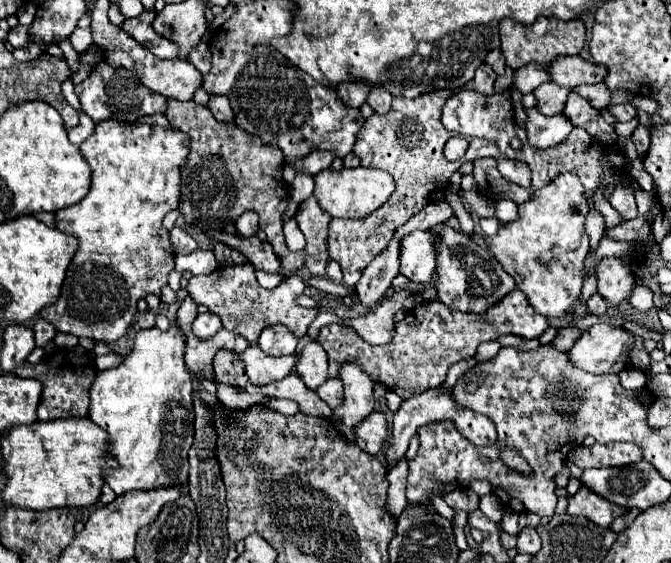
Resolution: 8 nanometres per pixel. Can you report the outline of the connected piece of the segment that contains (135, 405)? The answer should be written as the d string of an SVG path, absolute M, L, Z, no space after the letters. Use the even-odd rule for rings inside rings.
M171 325L169 331L141 329L135 335L135 347L125 357L125 361L117 369L99 371L93 387L89 391L89 419L97 427L109 433L107 453L117 461L117 467L103 471L105 483L115 491L115 495L123 495L127 491L151 491L161 487L181 487L187 483L189 475L189 459L187 453L193 445L193 377L183 361L185 337L177 325Z

